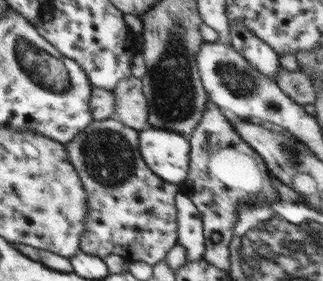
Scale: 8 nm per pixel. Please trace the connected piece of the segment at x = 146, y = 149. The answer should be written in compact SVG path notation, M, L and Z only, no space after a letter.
M150 126L140 131L139 142L140 154L148 168L164 181L181 186L189 171L188 136Z

